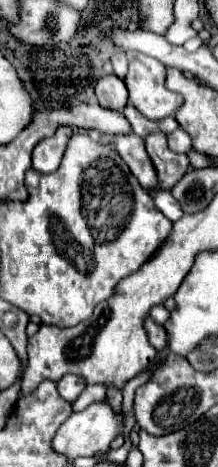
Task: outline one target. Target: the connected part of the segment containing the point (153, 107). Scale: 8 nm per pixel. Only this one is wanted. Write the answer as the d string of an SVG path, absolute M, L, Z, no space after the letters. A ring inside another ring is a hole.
M128 51L126 57L130 69L124 83L130 93L130 103L152 121L174 115L184 105L184 99L166 87L166 67L144 53Z

